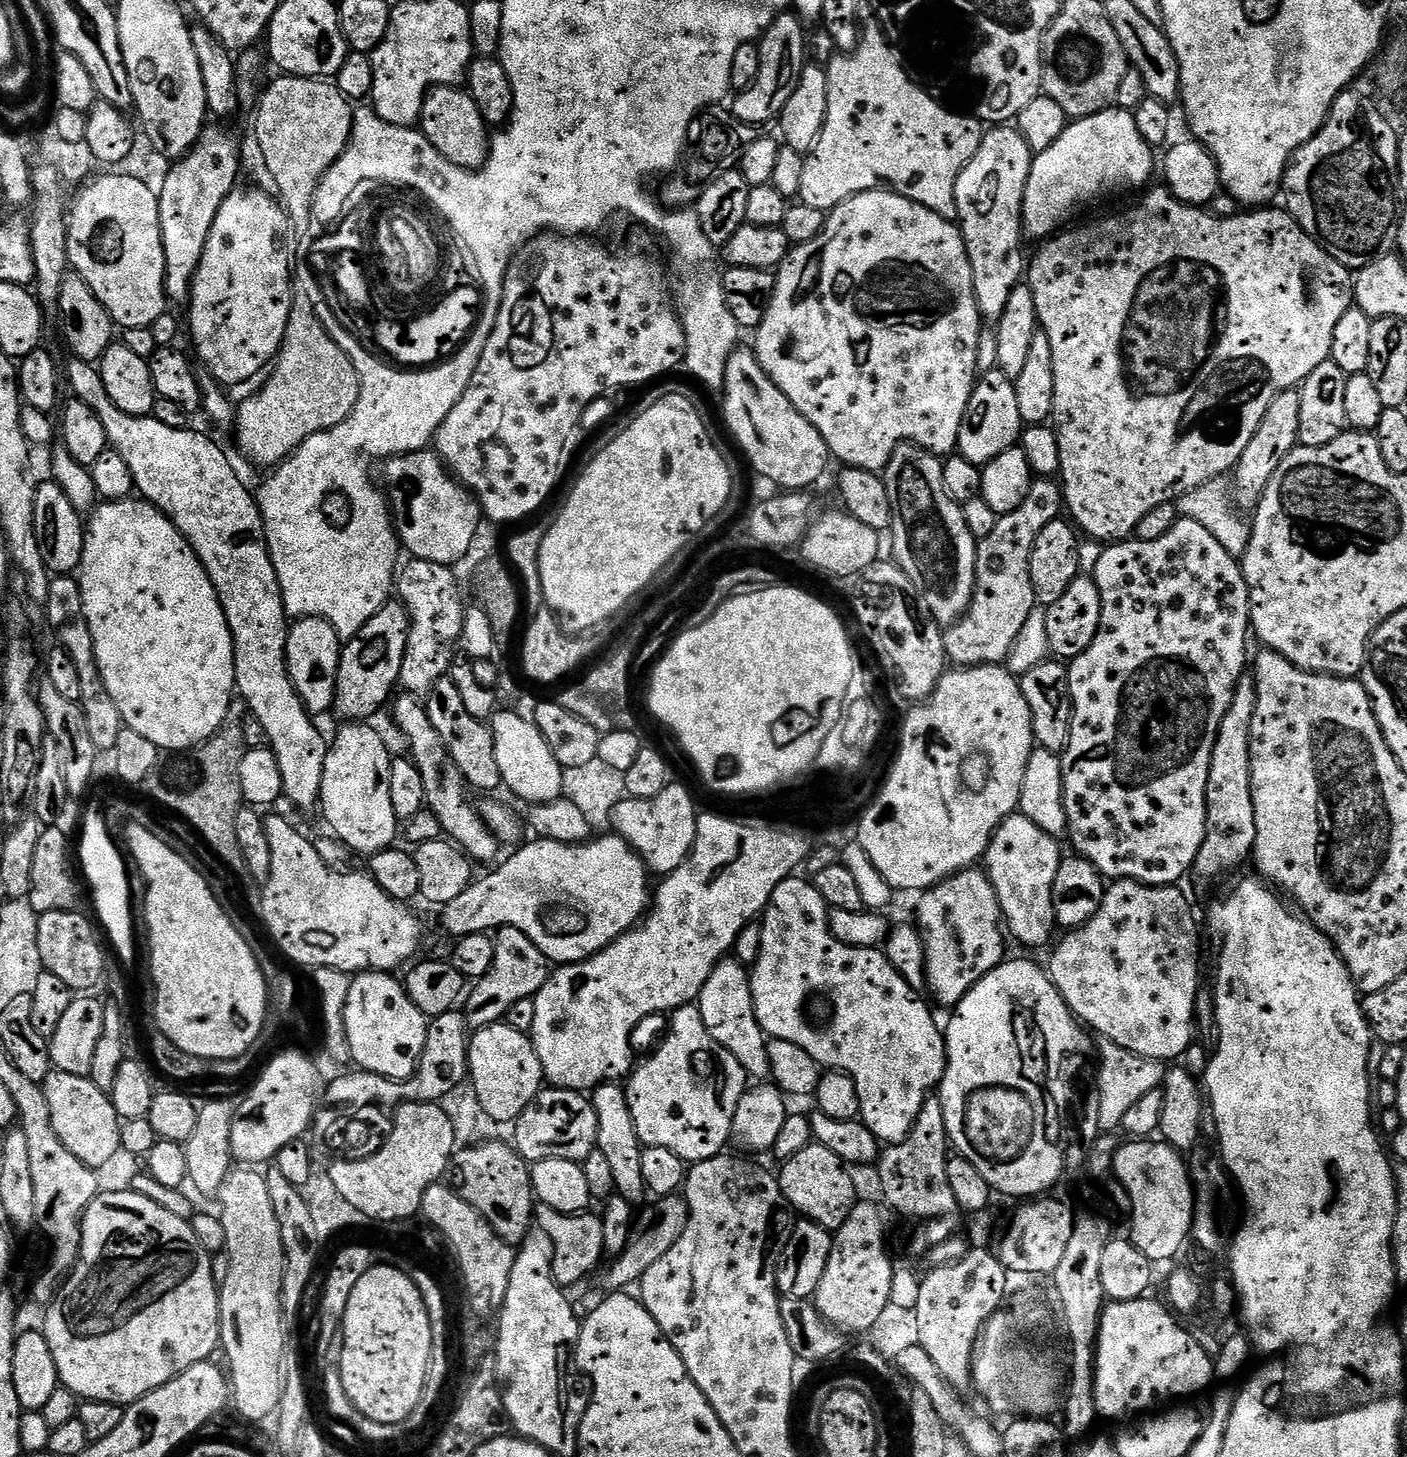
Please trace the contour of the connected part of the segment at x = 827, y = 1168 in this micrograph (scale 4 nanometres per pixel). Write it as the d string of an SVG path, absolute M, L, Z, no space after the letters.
M815 1142L783 1161L784 1169L778 1172L780 1190L785 1201L789 1200L800 1211L799 1215L806 1220L822 1225L829 1230L835 1230L846 1222L850 1210L858 1203L856 1184L844 1161L838 1158L826 1146Z

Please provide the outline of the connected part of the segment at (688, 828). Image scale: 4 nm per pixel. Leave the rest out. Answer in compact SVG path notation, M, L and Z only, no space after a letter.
M676 782L669 783L662 794L654 798L625 798L614 806L610 821L615 835L623 840L640 855L641 862L649 873L663 878L670 875L692 852L696 841L696 817L698 809L692 796Z

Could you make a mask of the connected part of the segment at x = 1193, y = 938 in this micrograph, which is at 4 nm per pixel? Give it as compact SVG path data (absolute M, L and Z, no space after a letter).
M1117 880L1109 883L1102 898L1102 906L1098 906L1094 918L1090 918L1081 928L1071 929L1067 934L1064 934L1060 945L1052 952L1052 961L1046 964L1046 971L1052 977L1052 984L1060 991L1077 1021L1083 1022L1089 1029L1092 1027L1094 1031L1101 1032L1099 1035L1103 1039L1114 1042L1142 1058L1165 1062L1179 1061L1184 1053L1193 1047L1192 1028L1194 1032L1196 993L1202 988L1202 984L1200 984L1200 932L1196 929L1192 908L1188 905L1187 898L1179 892L1180 890L1176 886L1139 884L1137 880Z

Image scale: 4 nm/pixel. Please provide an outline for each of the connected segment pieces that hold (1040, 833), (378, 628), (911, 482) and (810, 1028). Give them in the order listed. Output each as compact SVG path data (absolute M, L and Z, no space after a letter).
M1013 814L997 826L982 857L982 868L994 886L1007 935L1028 948L1042 947L1058 928L1052 891L1062 851L1056 844L1059 844L1057 837L1046 834L1042 826L1034 826L1030 818Z
M389 599L388 603L358 630L358 634L343 645L336 679L336 703L334 712L344 722L364 722L380 707L389 703L393 695L392 687L400 683L403 655L406 654L408 631L411 618L399 599Z
M905 442L894 450L882 479L892 511L890 533L894 563L914 582L923 611L937 624L947 626L964 613L972 599L978 542L970 534L970 526L966 526L963 507L946 494L943 469L941 457Z
M789 878L780 883L774 890L767 908L762 913L762 923L760 924L760 933L762 934L762 946L755 964L750 968L750 979L752 981L752 1001L756 1017L760 1023L760 1029L763 1030L765 1037L773 1040L785 1040L794 1042L814 1058L814 1062L819 1064L821 1069L835 1070L842 1072L856 1083L858 1090L858 1102L860 1103L859 1119L871 1130L877 1140L885 1145L900 1144L908 1137L910 1130L924 1101L933 1095L934 1089L944 1079L944 1072L948 1069L948 1049L944 1047L944 1032L936 1025L936 1020L932 1017L932 1012L928 1009L926 1001L920 997L917 989L911 988L903 978L894 970L894 966L889 964L887 956L879 947L874 948L855 948L846 946L838 942L838 938L832 936L832 931L828 926L829 906L818 894L815 883L811 879L796 880Z

